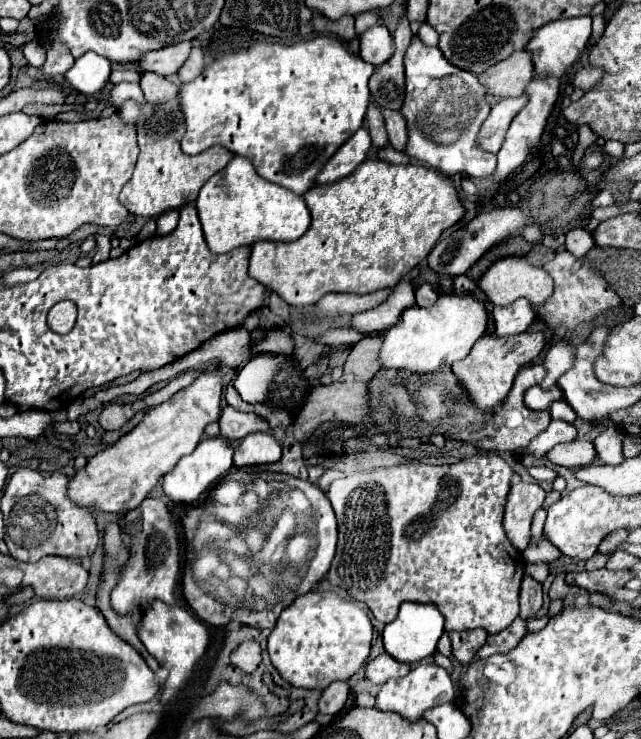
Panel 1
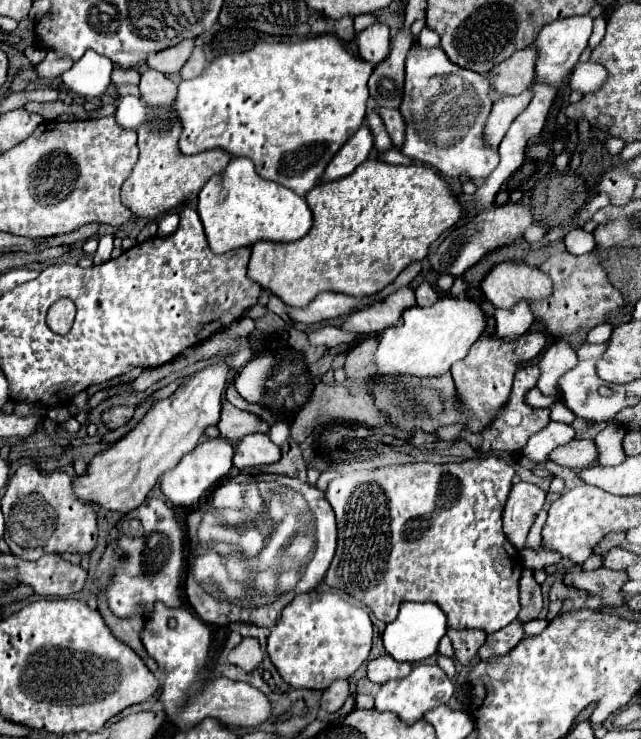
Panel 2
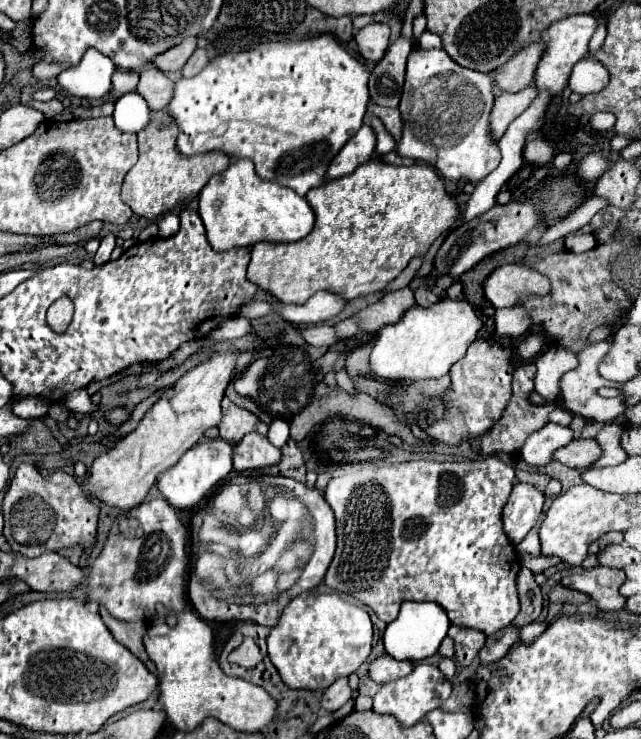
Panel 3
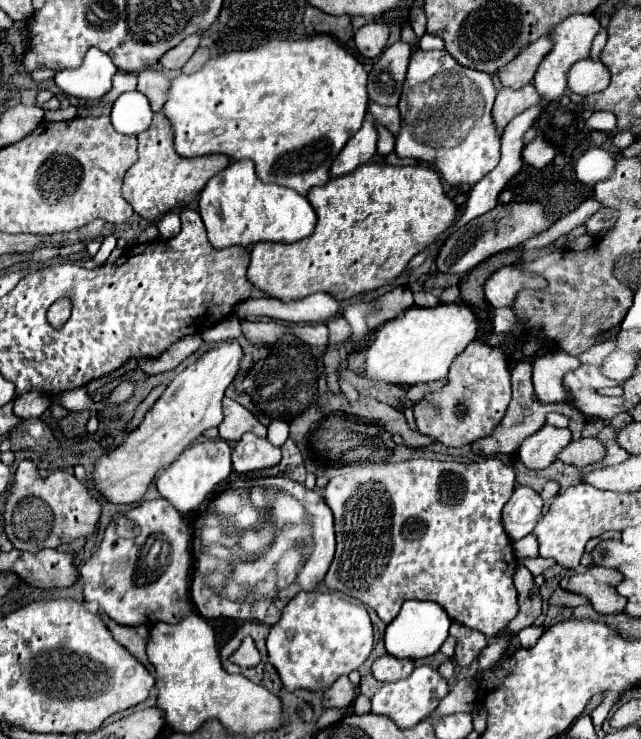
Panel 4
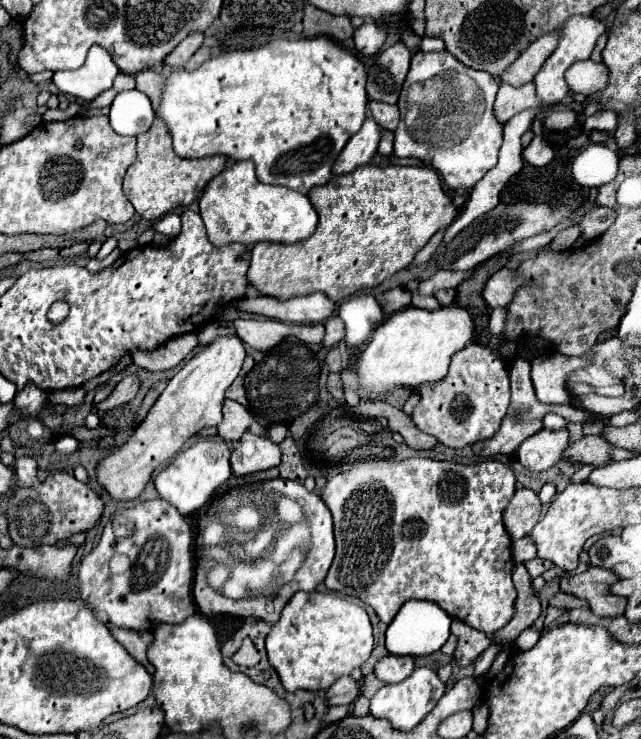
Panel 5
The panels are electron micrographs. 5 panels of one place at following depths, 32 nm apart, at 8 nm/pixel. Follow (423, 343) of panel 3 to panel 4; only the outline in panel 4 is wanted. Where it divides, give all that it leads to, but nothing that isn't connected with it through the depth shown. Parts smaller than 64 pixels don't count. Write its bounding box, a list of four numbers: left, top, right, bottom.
[366,302,478,384]

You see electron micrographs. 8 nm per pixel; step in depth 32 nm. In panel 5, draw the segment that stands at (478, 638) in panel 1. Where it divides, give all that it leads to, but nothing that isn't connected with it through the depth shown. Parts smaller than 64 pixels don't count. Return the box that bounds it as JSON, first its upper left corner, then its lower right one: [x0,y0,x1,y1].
[450,620,490,666]

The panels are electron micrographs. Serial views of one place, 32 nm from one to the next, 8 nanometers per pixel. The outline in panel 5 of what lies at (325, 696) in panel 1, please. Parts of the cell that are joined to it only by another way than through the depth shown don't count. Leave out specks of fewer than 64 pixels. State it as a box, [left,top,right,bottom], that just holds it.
[326,676,360,706]

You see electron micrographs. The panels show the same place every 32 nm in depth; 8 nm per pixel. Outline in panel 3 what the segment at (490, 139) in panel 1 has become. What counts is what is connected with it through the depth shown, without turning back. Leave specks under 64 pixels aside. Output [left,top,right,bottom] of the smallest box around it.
[490,86,536,142]

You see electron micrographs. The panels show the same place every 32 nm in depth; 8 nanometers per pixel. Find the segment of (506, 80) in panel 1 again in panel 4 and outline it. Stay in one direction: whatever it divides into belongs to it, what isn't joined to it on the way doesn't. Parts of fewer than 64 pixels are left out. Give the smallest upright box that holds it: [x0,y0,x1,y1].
[496,36,552,90]

